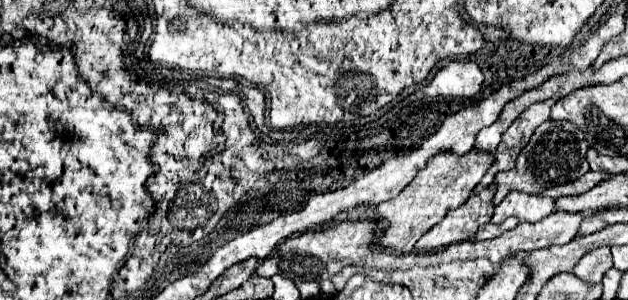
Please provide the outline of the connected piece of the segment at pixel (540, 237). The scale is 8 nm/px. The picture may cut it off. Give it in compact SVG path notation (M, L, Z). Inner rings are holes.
M559 210L559 212L553 212L547 218L539 220L537 224L521 222L513 230L504 232L492 240L485 240L483 242L467 240L467 242L459 242L459 244L453 244L449 248L443 248L443 250L439 250L433 256L433 264L453 262L453 260L465 260L465 258L489 258L491 262L498 264L505 258L517 255L519 252L531 252L531 250L537 250L537 248L553 246L553 244L567 244L577 234L581 220L583 220L583 212L563 212L563 210Z

